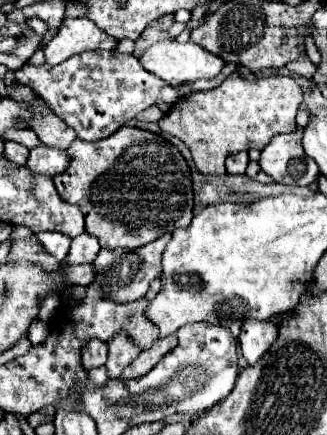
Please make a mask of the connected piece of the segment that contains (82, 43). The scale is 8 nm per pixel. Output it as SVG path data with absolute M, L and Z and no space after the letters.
M64 18L58 34L44 46L44 64L56 66L84 50L114 50L116 44L90 18Z

